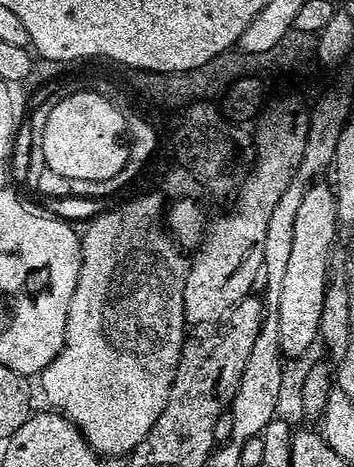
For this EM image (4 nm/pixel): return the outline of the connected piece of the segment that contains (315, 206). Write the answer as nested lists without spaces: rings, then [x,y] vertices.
[[[315,182],[306,190],[294,222],[294,243],[282,278],[282,294],[278,301],[278,342],[285,357],[300,356],[317,343],[322,322],[322,302],[330,283],[328,263],[336,244],[336,194],[323,182]]]

